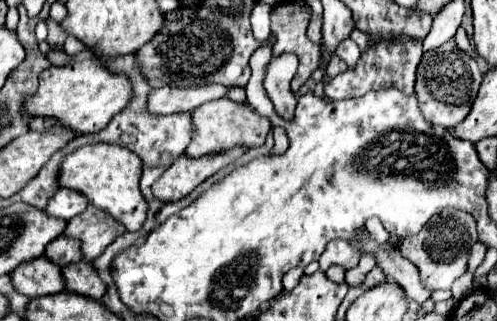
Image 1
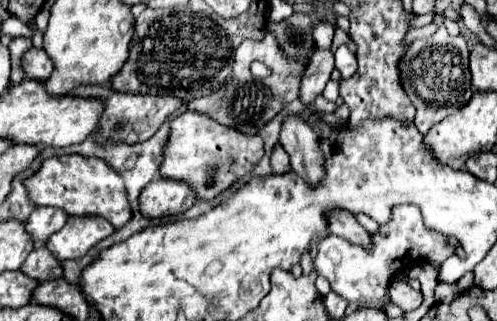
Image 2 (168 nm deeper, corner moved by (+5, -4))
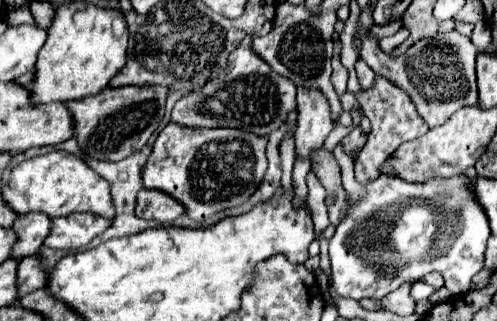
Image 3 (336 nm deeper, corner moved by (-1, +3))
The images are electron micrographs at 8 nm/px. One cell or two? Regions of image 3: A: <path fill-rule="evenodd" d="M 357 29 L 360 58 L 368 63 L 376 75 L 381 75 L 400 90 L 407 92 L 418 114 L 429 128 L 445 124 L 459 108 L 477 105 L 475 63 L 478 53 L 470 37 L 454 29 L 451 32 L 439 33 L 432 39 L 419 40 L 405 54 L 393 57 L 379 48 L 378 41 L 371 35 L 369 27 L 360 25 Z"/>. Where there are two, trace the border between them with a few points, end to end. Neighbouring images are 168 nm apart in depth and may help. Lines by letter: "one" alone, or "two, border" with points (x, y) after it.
A: one

